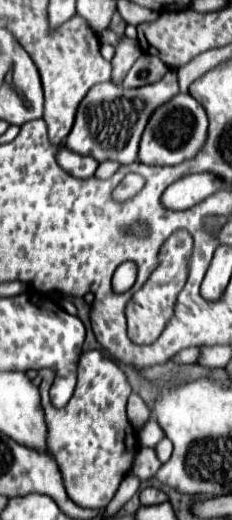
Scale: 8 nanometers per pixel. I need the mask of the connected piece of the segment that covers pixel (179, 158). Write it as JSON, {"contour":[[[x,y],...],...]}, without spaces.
{"contour":[[[176,95],[166,105],[158,107],[142,135],[138,157],[146,165],[178,165],[194,159],[202,151],[208,135],[208,115],[192,95]]]}

